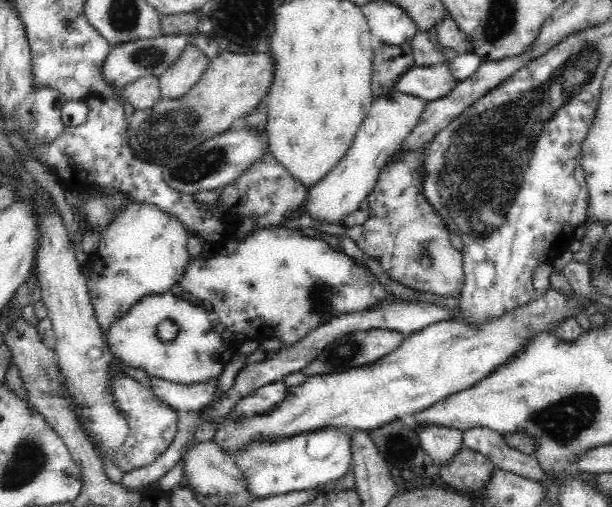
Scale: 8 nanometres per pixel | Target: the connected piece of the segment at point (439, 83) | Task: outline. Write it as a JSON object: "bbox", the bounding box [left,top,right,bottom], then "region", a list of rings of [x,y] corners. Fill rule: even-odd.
{"bbox":[394,62,458,102],"region":[[[447,62],[429,66],[415,65],[399,76],[394,89],[431,102],[448,95],[458,82],[453,78]]]}

